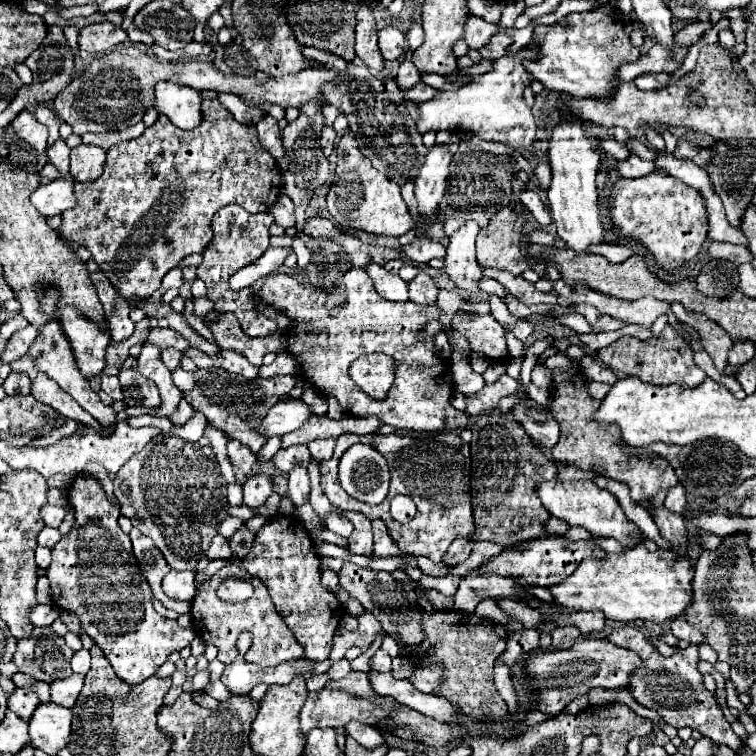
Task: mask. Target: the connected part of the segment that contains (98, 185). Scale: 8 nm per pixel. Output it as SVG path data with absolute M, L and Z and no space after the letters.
M203 104L203 122L195 128L195 130L179 130L174 126L170 120L163 114L157 118L156 122L145 129L143 132L143 138L135 138L135 140L129 140L129 142L119 142L115 146L111 146L107 150L107 160L105 160L105 168L103 168L103 174L95 180L95 182L83 182L83 184L75 184L75 198L77 198L77 204L75 208L67 210L67 214L63 214L63 222L61 222L61 238L71 244L71 246L83 246L87 248L91 254L93 254L93 260L95 264L99 266L99 270L117 286L117 290L121 294L125 294L125 298L129 300L133 294L141 300L149 298L155 290L159 290L161 286L161 278L179 264L179 260L187 258L189 254L193 252L203 252L211 238L213 238L213 228L211 228L211 220L215 216L215 212L227 204L239 204L243 206L247 212L269 212L273 202L277 202L279 194L281 194L281 172L277 168L277 162L273 160L273 156L269 156L267 152L263 152L263 148L259 146L259 140L257 140L257 130L255 126L245 126L241 122L237 122L231 114L225 114L225 108L219 104L219 112L213 110L211 104Z

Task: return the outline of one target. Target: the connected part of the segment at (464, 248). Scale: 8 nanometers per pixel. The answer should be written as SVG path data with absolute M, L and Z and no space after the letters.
M467 220L453 236L449 236L445 270L449 278L467 292L477 292L477 280L483 278L481 268L475 258L475 238L479 234L479 226Z

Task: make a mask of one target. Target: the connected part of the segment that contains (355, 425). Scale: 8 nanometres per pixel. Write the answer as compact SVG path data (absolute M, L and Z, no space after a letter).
M345 416L341 420L341 426L343 426L343 432L373 434L381 426L381 422L377 418L351 418L351 416Z

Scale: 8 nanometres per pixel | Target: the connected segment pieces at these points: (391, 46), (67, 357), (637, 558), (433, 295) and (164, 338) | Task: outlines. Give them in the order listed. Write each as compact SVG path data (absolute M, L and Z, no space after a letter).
M385 26L383 30L379 30L379 50L389 62L399 60L399 56L405 50L405 42L405 34L395 26Z
M47 315L46 325L48 325L46 326L46 330L41 330L39 336L37 336L39 342L35 340L35 342L29 346L29 356L33 358L33 364L35 364L43 374L47 374L51 380L55 380L55 382L57 382L73 400L77 400L79 406L85 408L95 420L99 420L101 426L105 426L105 428L111 426L111 424L115 422L115 412L113 412L113 408L111 408L111 406L105 406L105 404L99 400L99 396L91 390L87 378L81 376L81 372L79 372L79 368L77 368L77 364L75 364L73 352L71 352L67 340L65 340L65 336L61 334L59 325L55 322L53 315Z
M643 544L605 558L587 558L563 582L549 586L553 600L573 610L601 610L617 622L665 622L677 618L691 604L691 562L677 560L671 550L649 552Z
M419 270L419 274L409 282L409 298L421 306L427 306L437 300L437 286L427 272Z
M151 328L147 342L155 344L157 348L177 348L179 352L185 352L189 348L189 342L171 328Z

